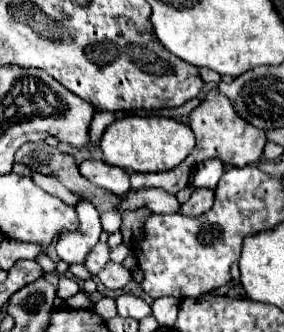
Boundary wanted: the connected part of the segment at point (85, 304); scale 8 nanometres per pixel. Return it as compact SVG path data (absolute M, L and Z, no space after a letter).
M77 292L71 298L67 298L65 306L73 308L73 310L93 310L93 302L85 292Z

